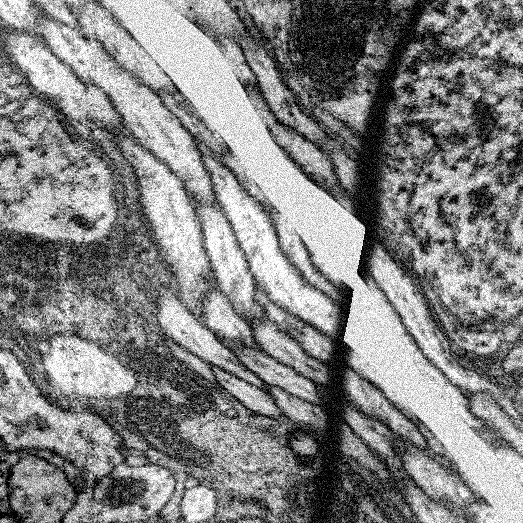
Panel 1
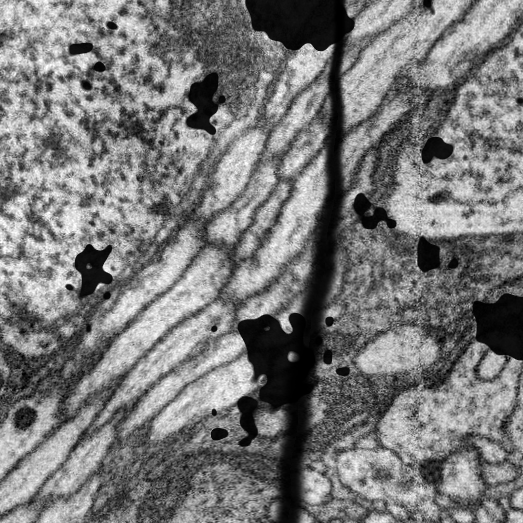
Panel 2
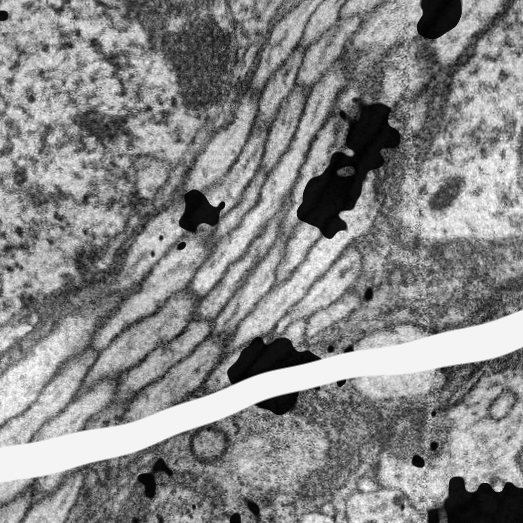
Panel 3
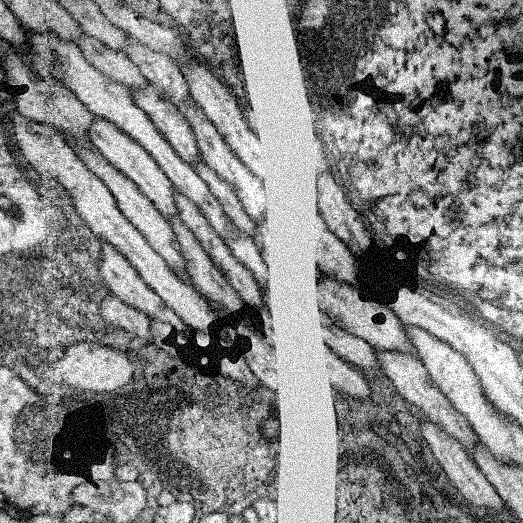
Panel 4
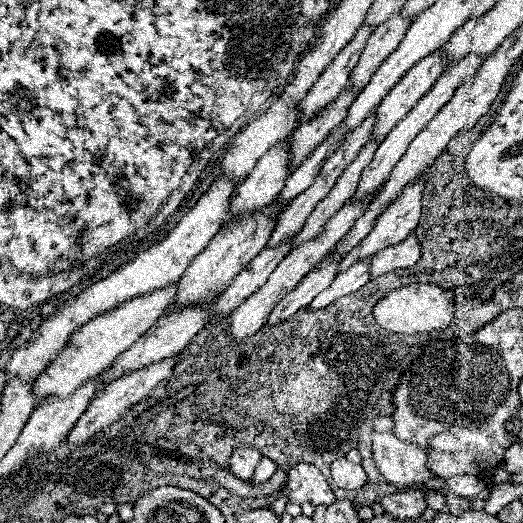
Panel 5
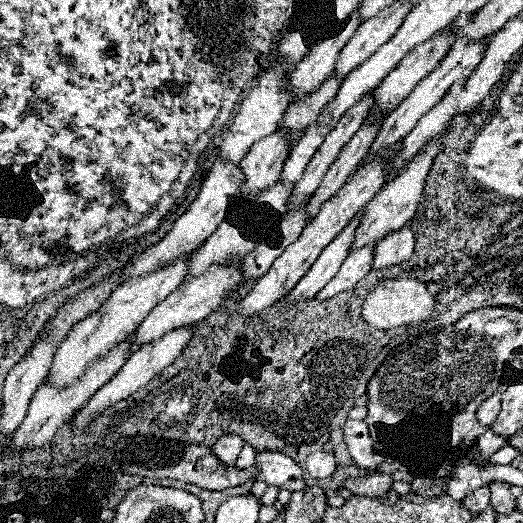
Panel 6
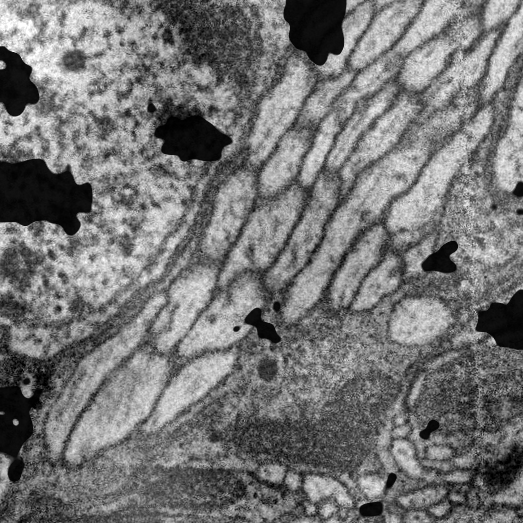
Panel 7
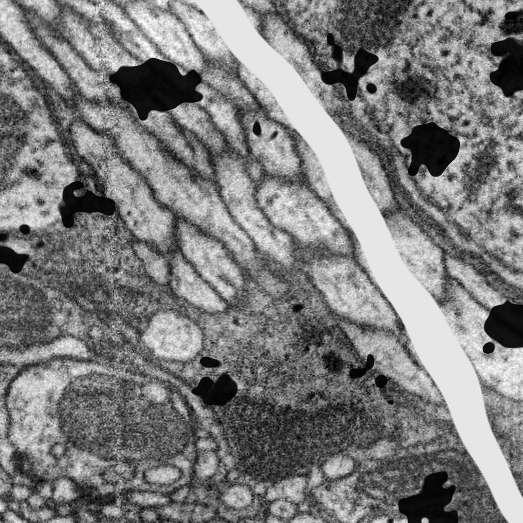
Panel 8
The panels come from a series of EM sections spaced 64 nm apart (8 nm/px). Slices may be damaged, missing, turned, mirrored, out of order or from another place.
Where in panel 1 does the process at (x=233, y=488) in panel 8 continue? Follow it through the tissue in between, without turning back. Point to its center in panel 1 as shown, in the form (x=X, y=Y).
(x=198, y=503)

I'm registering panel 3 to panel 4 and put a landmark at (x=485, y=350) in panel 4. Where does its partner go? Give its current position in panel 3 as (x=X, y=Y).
(x=33, y=362)

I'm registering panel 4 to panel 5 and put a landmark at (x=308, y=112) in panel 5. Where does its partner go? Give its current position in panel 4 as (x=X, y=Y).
(x=231, y=162)

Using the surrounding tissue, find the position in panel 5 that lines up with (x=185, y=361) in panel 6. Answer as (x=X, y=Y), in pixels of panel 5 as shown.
(x=190, y=372)

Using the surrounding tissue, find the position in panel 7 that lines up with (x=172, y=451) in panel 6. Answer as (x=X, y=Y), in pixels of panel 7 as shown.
(x=217, y=488)

